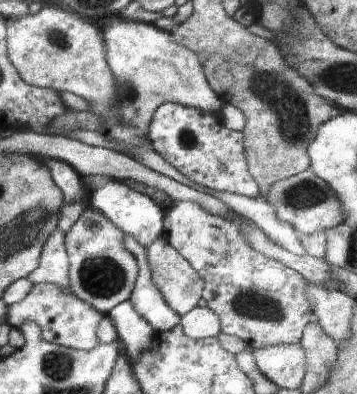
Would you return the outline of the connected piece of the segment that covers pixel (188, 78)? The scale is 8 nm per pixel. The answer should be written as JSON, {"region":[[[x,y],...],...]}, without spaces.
{"region":[[[114,16],[106,24],[98,23],[103,42],[106,42],[108,66],[116,80],[116,114],[120,124],[138,130],[149,131],[152,115],[164,102],[176,102],[202,112],[218,113],[221,98],[212,90],[198,57],[192,50],[178,46],[172,33],[144,22],[132,22]]]}

